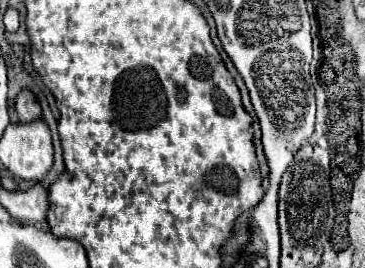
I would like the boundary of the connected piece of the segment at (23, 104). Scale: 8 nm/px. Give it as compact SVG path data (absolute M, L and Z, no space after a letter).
M22 89L16 97L16 111L20 115L22 123L34 121L40 117L40 103L36 99L36 95L30 89Z

